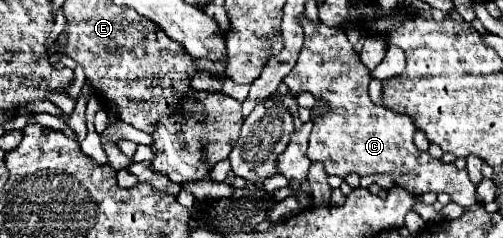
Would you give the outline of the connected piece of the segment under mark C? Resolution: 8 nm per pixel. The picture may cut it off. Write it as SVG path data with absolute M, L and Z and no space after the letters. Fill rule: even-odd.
M302 17L302 27L306 33L304 47L298 55L294 69L286 75L286 85L294 95L310 91L314 97L322 97L330 103L328 113L314 119L310 133L308 159L326 165L330 175L344 177L346 173L358 173L360 177L386 173L392 181L406 189L410 195L418 197L426 191L446 191L454 203L470 207L476 203L476 185L468 179L466 169L458 169L454 163L442 163L430 157L428 151L418 151L412 141L416 131L414 121L402 113L394 113L386 107L378 107L368 97L370 71L354 53L346 39L344 29L316 25Z

